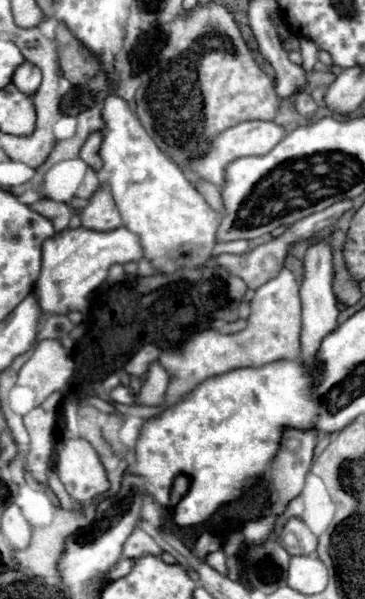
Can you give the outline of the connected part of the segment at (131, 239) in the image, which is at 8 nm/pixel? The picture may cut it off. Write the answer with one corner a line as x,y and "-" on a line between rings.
124,226
108,234
76,228
46,240
42,246
42,272
34,284
34,296
38,298
40,310
44,314
68,314
72,310
86,314
88,312
86,298
106,280
108,268
116,262
126,264
130,260
138,262
140,258
142,258
140,242
136,234
132,234

